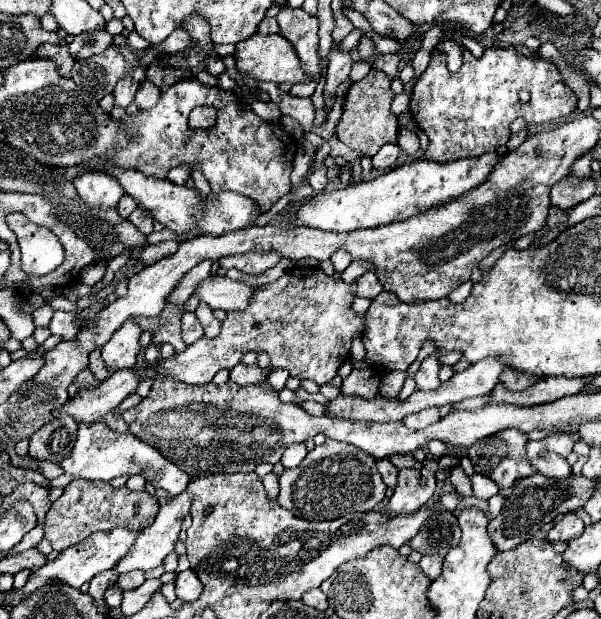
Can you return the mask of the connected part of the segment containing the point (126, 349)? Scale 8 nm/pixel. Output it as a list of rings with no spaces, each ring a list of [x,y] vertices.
[[[137,318],[125,320],[125,324],[113,332],[111,340],[101,348],[101,356],[111,370],[121,368],[133,368],[137,364],[137,356],[141,352],[139,338],[141,338],[141,326],[137,324]]]

